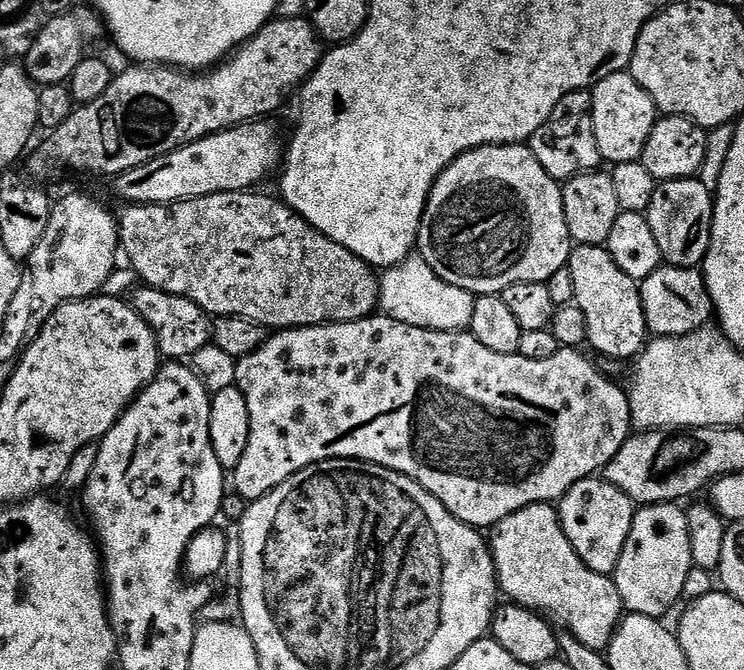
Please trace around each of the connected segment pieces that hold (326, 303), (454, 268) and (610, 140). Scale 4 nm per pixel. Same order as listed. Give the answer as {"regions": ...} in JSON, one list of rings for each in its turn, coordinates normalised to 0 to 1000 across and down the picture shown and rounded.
{"regions":[[[[348,285],[289,287],[281,293],[261,293],[255,299],[242,299],[237,304],[179,304],[159,316],[161,337],[161,370],[172,381],[177,400],[190,412],[192,422],[200,430],[211,430],[235,442],[261,451],[278,466],[281,473],[319,472],[327,478],[340,478],[343,484],[360,493],[383,490],[418,490],[421,484],[464,484],[477,478],[492,478],[507,464],[511,452],[511,421],[499,394],[481,385],[465,367],[449,361],[438,349],[433,349],[417,331],[411,331],[380,297],[366,293],[348,293]]],[[[655,215],[647,221],[624,227],[583,272],[581,287],[575,293],[570,324],[565,333],[562,381],[575,393],[578,403],[583,403],[583,409],[589,409],[589,415],[605,421],[605,427],[616,427],[640,442],[675,439],[696,421],[733,422],[745,409],[750,409],[750,403],[761,399],[772,369],[769,351],[763,348],[761,337],[761,313],[755,307],[757,288],[754,270],[739,266],[739,260],[734,260],[734,254],[728,254],[728,242],[723,242],[723,236],[718,236],[715,222],[704,215]]],[[[848,106],[827,107],[815,116],[809,116],[794,133],[796,142],[796,193],[798,206],[804,206],[804,224],[819,246],[827,248],[859,239],[866,228],[868,212],[874,206],[874,194],[879,194],[884,178],[882,155],[858,128],[858,122],[849,115]]]]}

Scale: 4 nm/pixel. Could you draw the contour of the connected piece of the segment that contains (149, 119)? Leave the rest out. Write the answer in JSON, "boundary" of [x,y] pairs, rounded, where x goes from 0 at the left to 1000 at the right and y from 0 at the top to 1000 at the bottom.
{"boundary":[[[388,24],[386,27],[367,27],[362,30],[349,46],[343,48],[331,64],[324,66],[316,78],[310,79],[305,93],[297,93],[280,106],[269,104],[262,110],[254,110],[251,106],[235,99],[172,99],[177,101],[169,103],[163,113],[161,109],[152,112],[148,128],[142,128],[142,140],[137,140],[137,146],[126,146],[126,152],[106,157],[102,166],[94,170],[94,176],[89,176],[89,182],[83,182],[83,188],[73,193],[69,201],[66,201],[70,204],[59,215],[60,224],[65,225],[59,233],[59,239],[70,251],[98,251],[102,257],[130,257],[134,263],[160,266],[165,257],[173,257],[176,251],[184,251],[207,236],[228,230],[245,218],[258,215],[262,209],[270,209],[273,203],[284,203],[288,197],[300,197],[304,191],[316,191],[317,187],[329,182],[364,175],[364,167],[374,166],[380,158],[382,148],[392,136],[394,142],[407,127],[409,121],[423,107],[426,99],[430,97],[431,88],[433,61],[419,31],[402,24]]]}

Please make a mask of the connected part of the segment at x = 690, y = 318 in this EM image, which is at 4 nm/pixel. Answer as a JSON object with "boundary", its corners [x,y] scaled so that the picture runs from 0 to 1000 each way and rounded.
{"boundary":[[[888,397],[860,424],[863,463],[878,503],[921,501],[937,496],[958,476],[960,461],[946,419],[945,404],[934,400],[899,400]]]}

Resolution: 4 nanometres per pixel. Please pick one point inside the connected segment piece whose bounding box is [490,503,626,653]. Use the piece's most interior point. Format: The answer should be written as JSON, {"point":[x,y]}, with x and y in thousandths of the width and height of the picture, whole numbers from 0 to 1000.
{"point":[720,846]}

